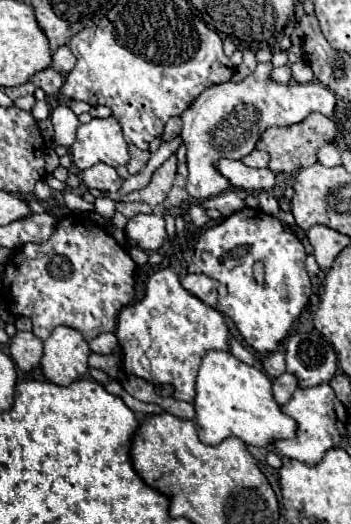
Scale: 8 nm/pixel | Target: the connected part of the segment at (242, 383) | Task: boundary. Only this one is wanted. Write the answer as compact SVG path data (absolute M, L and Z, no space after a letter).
M209 351L203 357L197 375L195 425L199 439L207 445L219 445L227 437L239 437L247 445L269 447L277 439L291 439L297 433L297 421L281 411L273 399L271 379L257 367L245 365L225 351Z

